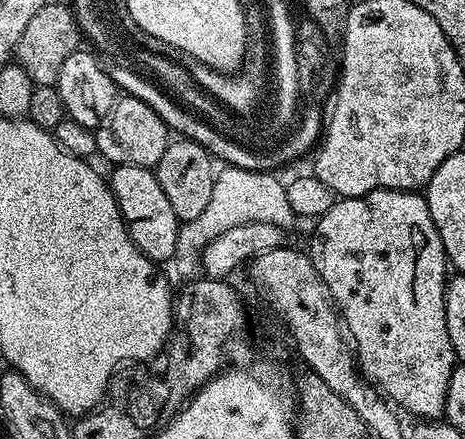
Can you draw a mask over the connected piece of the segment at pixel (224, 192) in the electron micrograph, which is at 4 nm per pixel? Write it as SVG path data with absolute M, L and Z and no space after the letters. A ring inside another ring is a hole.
M224 165L217 170L214 181L214 193L210 193L210 202L206 209L198 213L192 221L181 223L176 246L174 266L181 280L197 278L202 271L204 250L216 237L222 237L226 229L234 225L246 225L250 221L270 221L280 227L288 227L294 221L290 203L286 201L284 187L268 171L247 171L246 168Z

